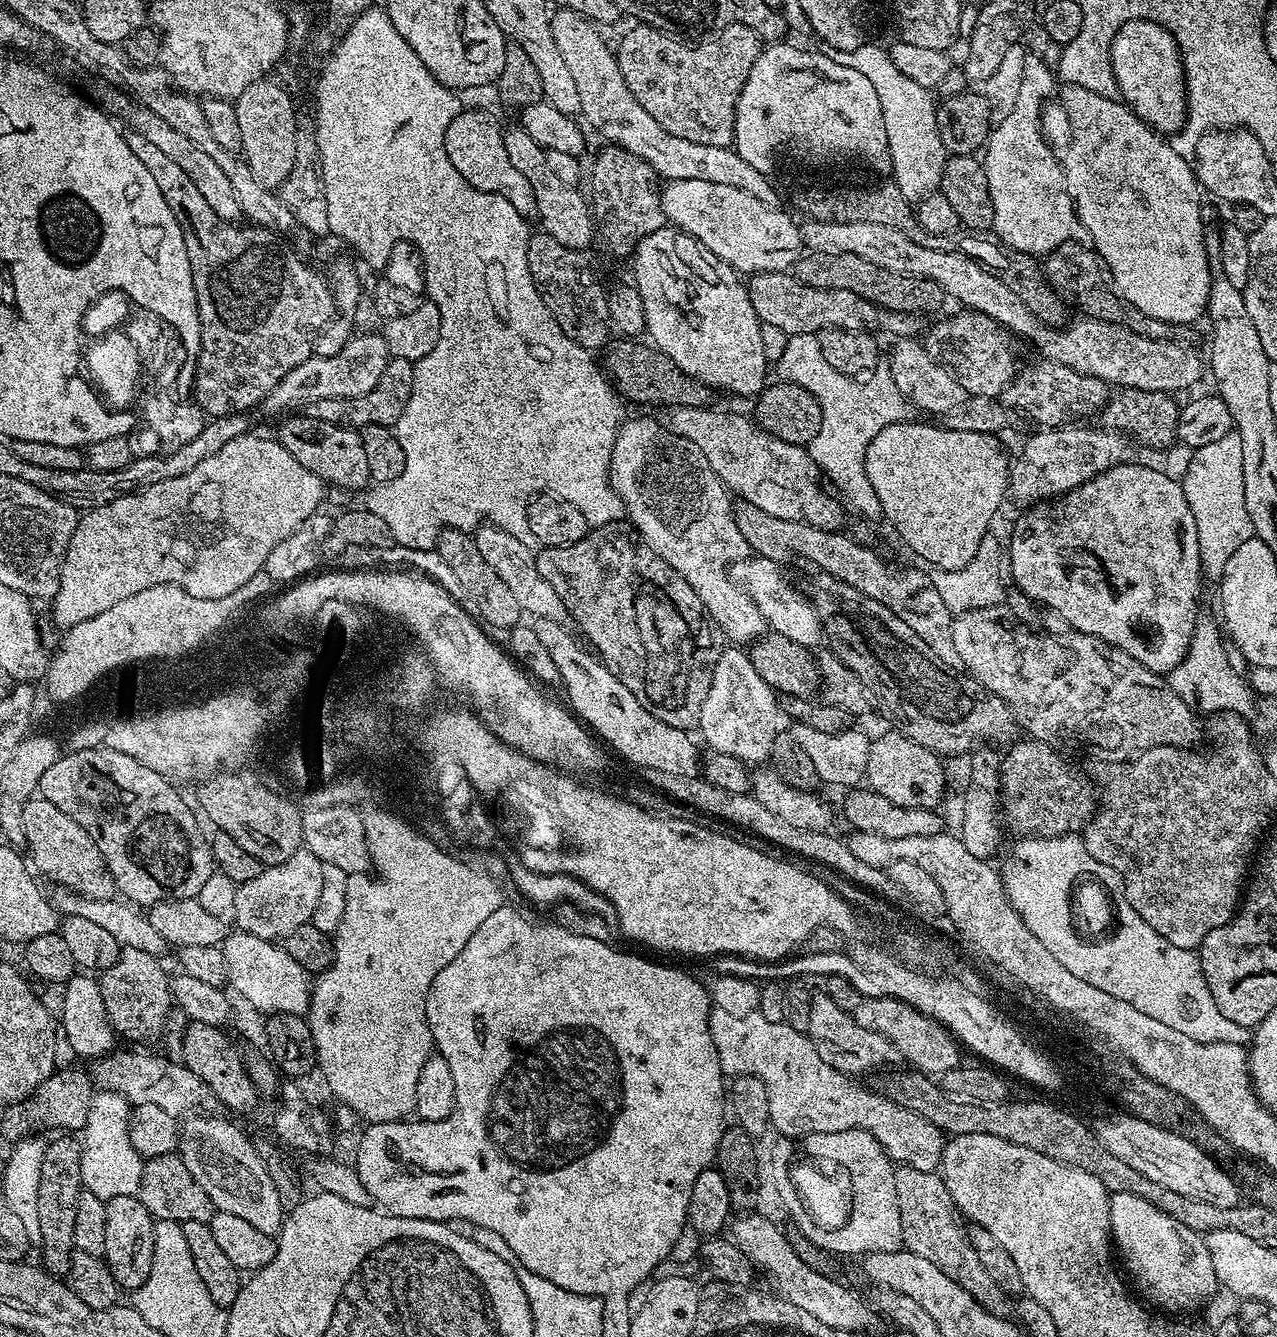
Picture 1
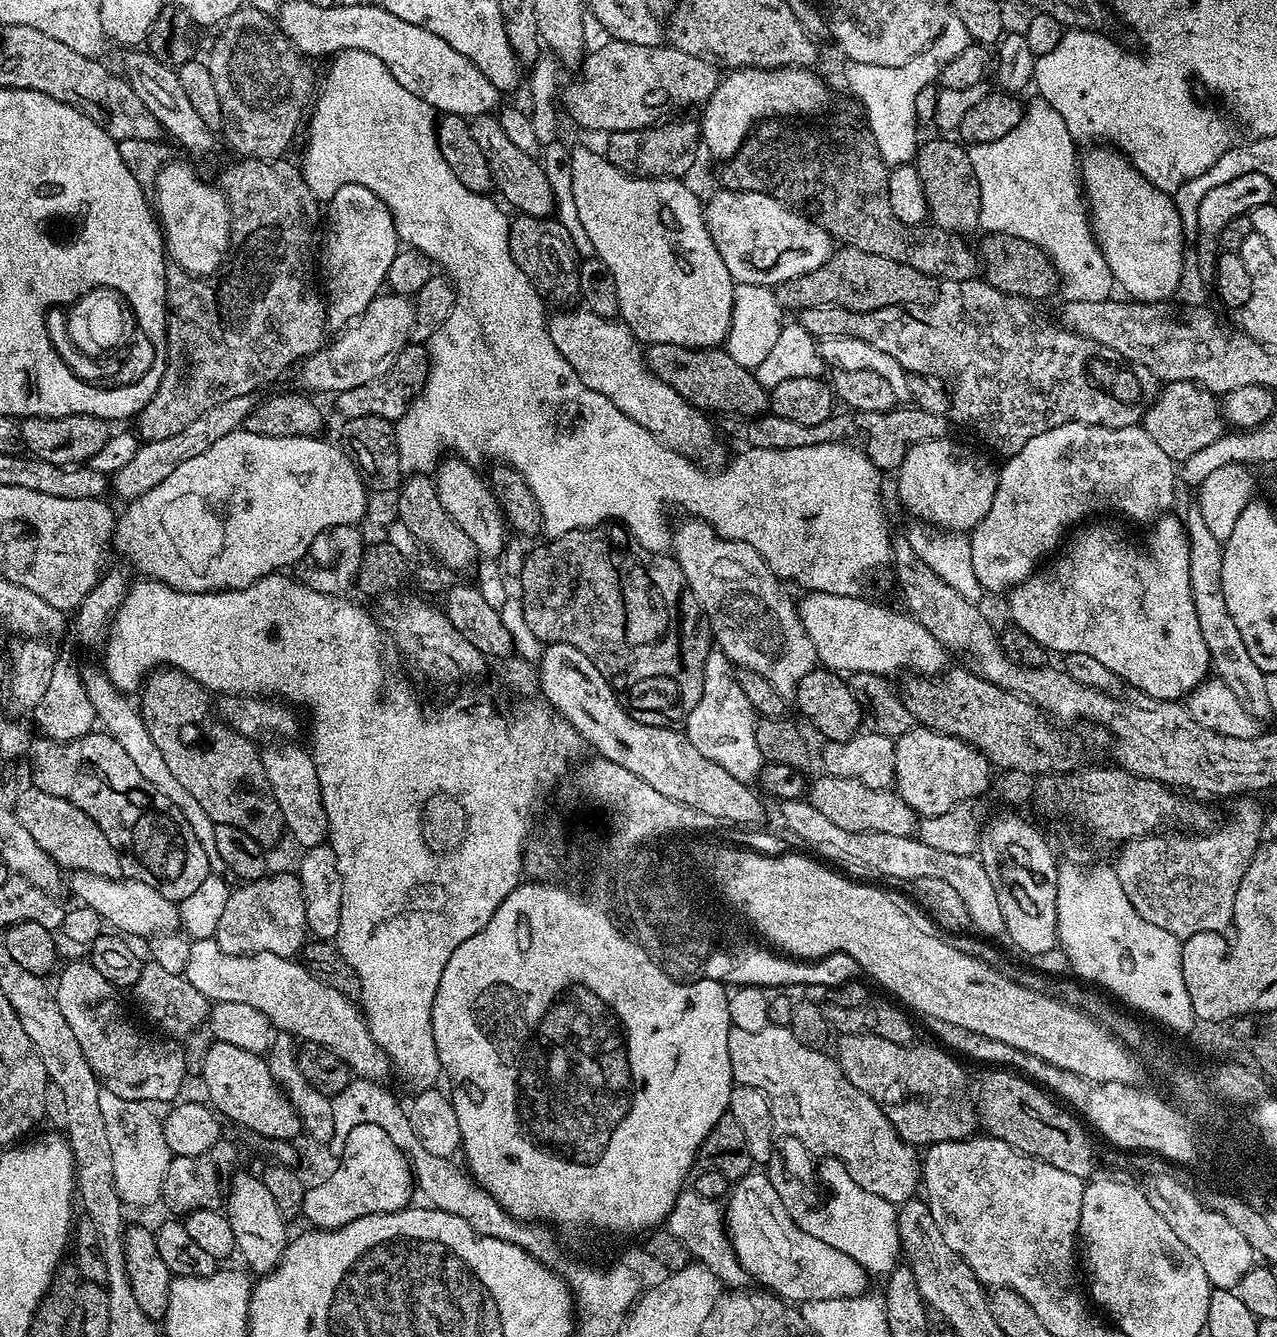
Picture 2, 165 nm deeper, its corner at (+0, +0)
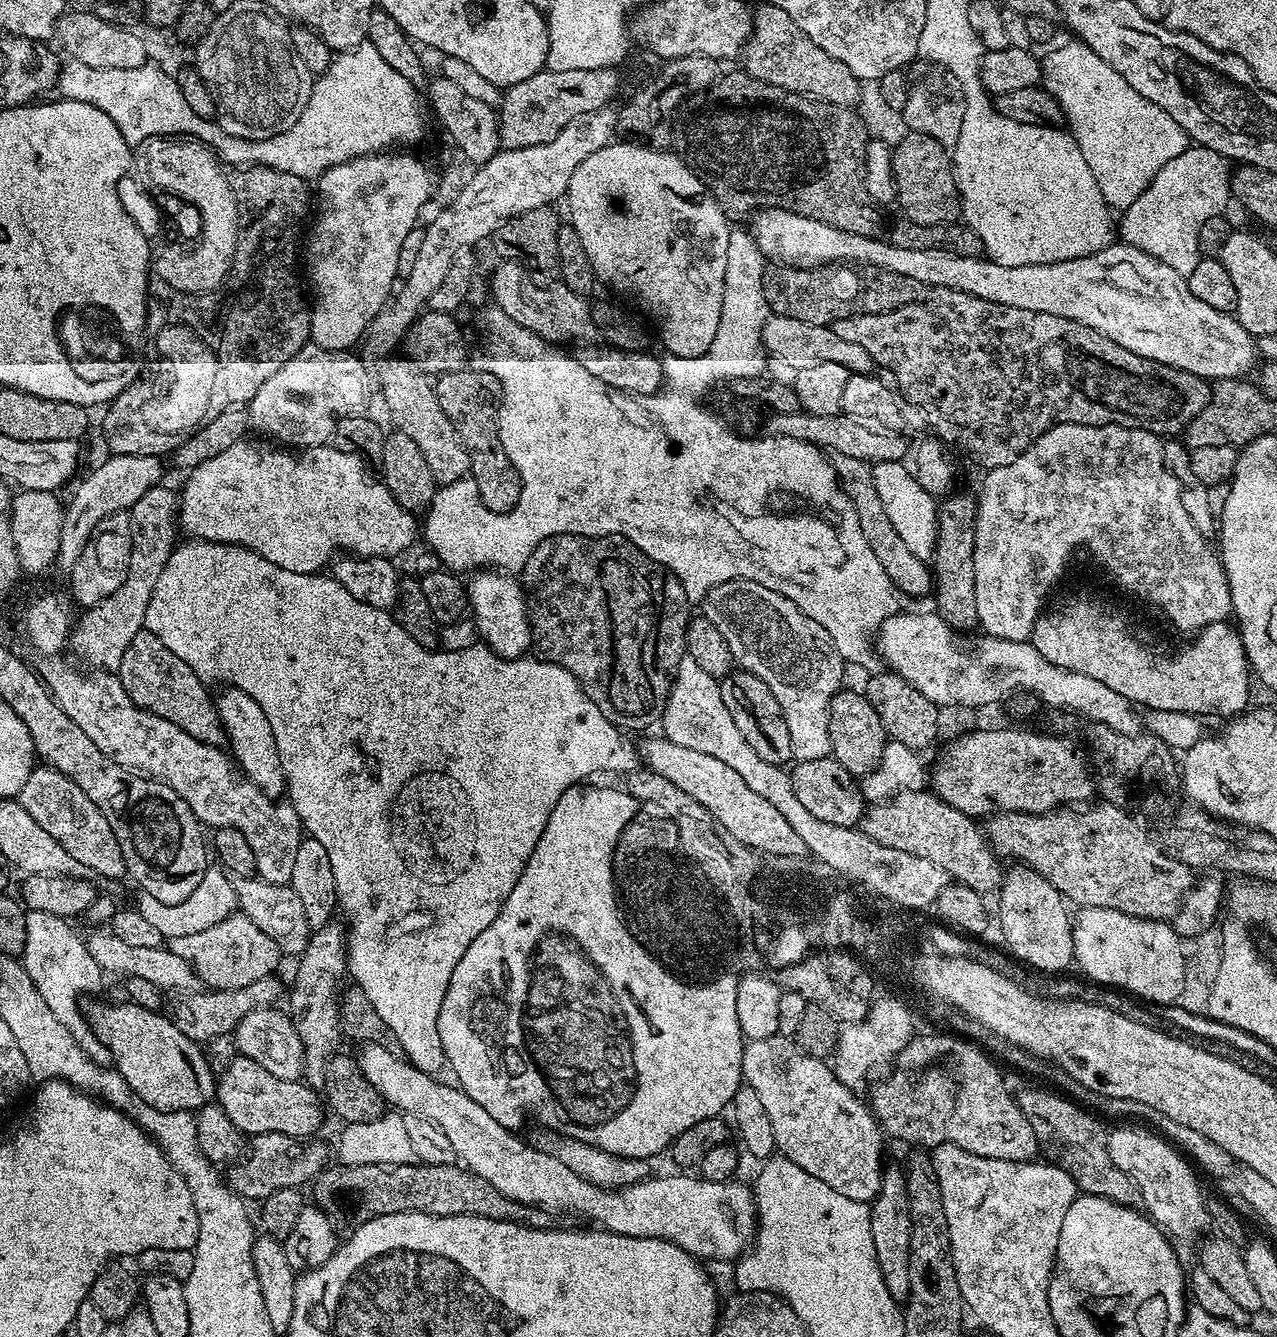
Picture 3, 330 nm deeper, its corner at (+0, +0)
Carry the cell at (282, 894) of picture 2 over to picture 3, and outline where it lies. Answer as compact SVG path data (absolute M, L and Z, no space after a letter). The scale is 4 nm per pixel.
M239 910L207 930L198 930L198 934L171 937L166 947L192 967L201 985L218 991L238 990L273 975L282 960L279 946Z

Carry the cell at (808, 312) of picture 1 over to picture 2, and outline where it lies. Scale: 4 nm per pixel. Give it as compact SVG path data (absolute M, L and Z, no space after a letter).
M977 278L974 280L942 280L939 281L936 300L927 306L886 306L873 312L855 312L846 310L842 306L818 306L817 308L803 308L798 314L798 322L817 341L826 338L862 338L870 346L885 351L892 358L898 358L898 362L904 367L905 372L915 374L917 377L930 378L937 376L940 380L948 380L952 387L950 391L950 416L964 428L969 428L984 444L989 444L996 452L1001 452L1001 457L1007 458L1018 454L1030 438L1038 438L1038 434L1046 434L1046 430L1054 430L1063 424L1070 422L1082 422L1083 424L1101 424L1107 428L1130 428L1139 425L1144 419L1146 410L1152 405L1152 401L1158 395L1158 384L1150 370L1141 364L1133 364L1132 361L1122 358L1113 348L1102 346L1090 338L1086 338L1077 332L1071 332L1069 328L1057 322L1055 319L1047 320L1036 313L1037 305L1031 300L1021 296L1011 296L994 286L990 286L987 280Z

